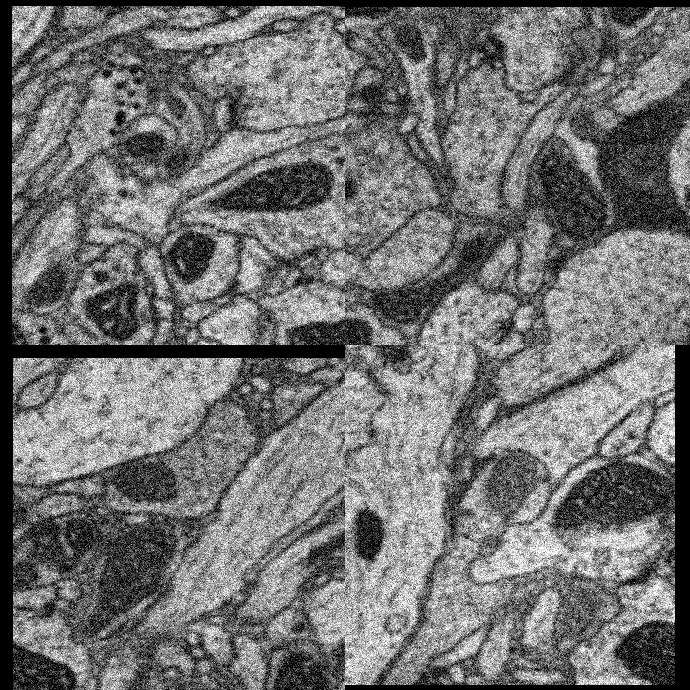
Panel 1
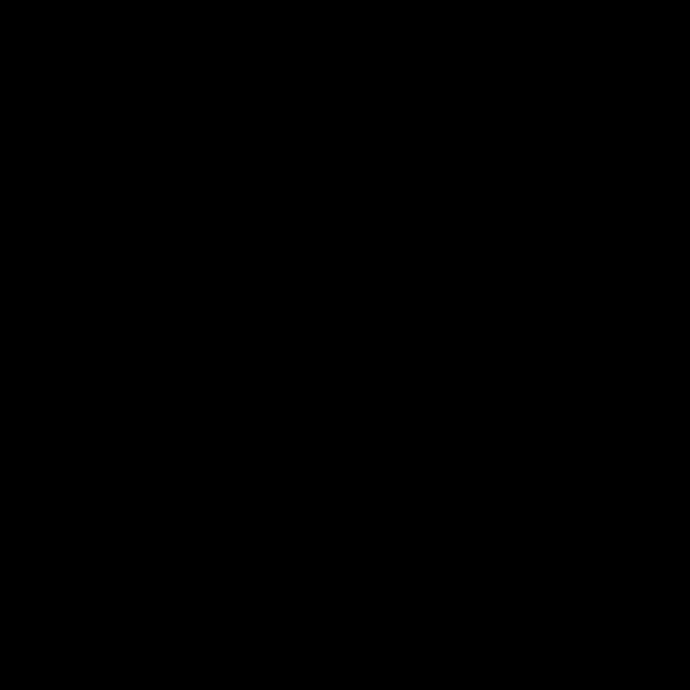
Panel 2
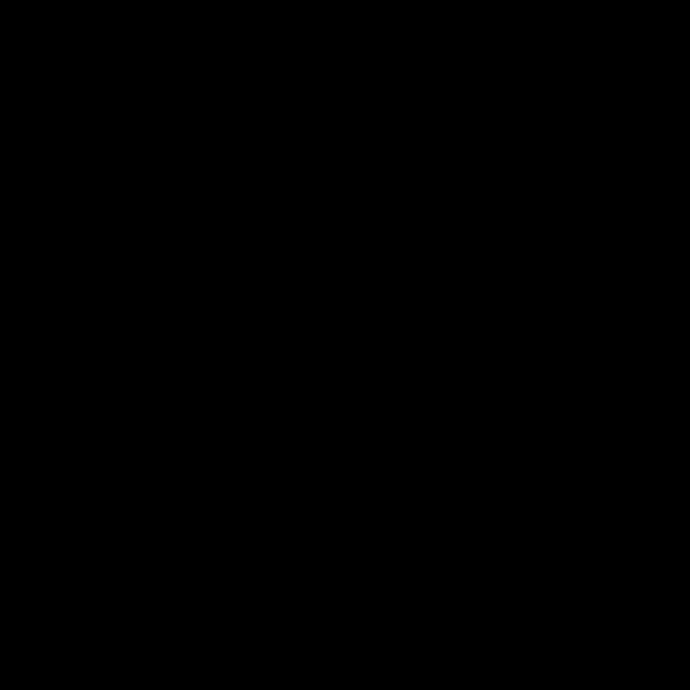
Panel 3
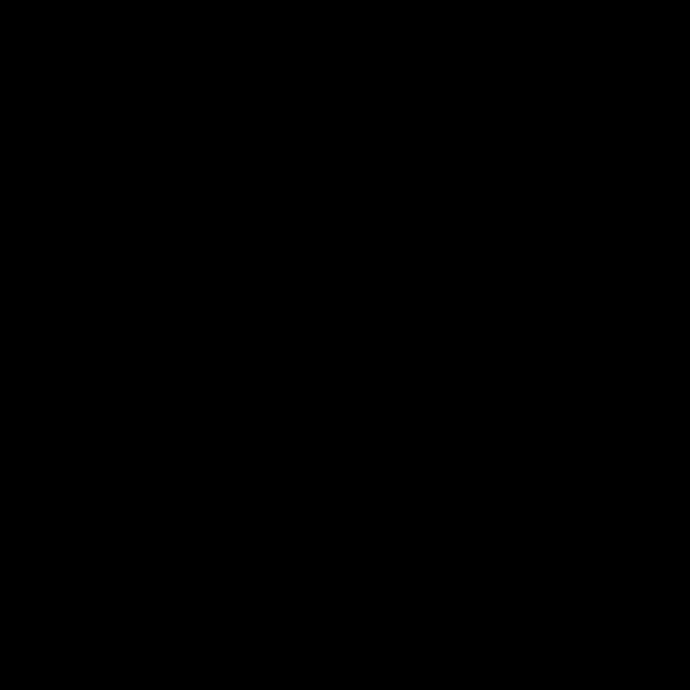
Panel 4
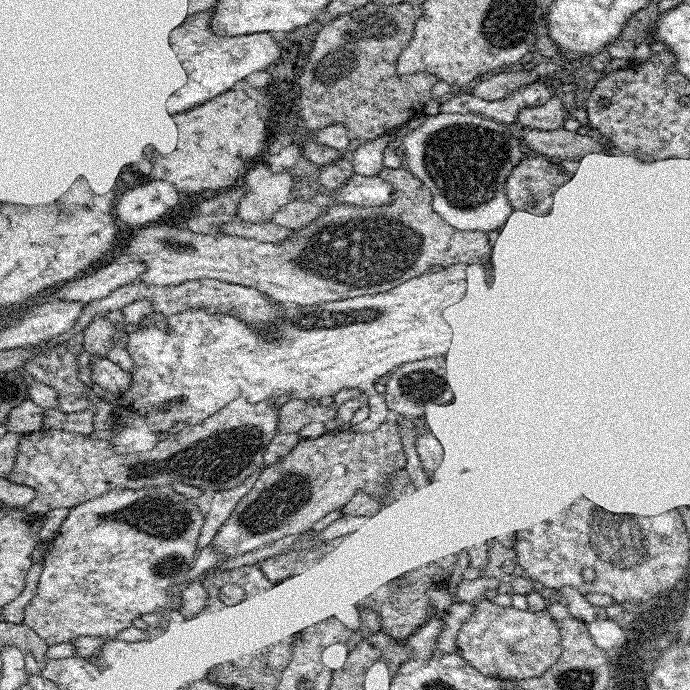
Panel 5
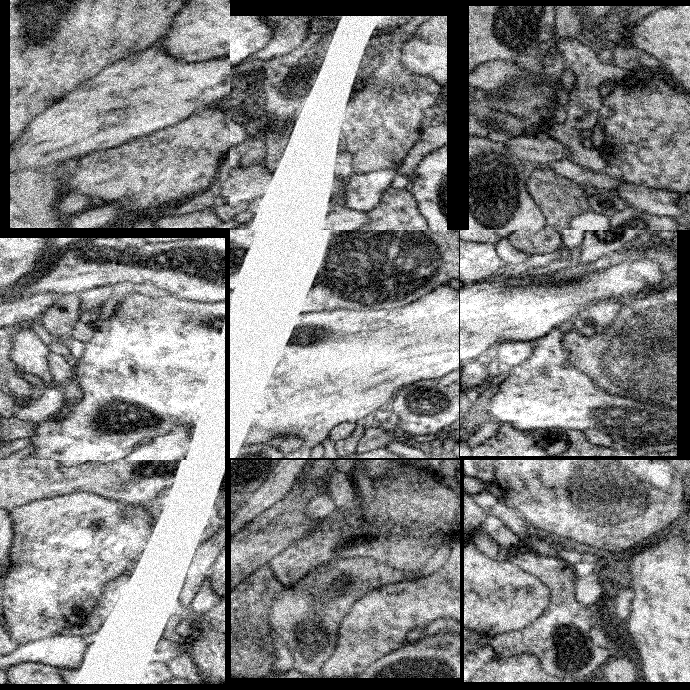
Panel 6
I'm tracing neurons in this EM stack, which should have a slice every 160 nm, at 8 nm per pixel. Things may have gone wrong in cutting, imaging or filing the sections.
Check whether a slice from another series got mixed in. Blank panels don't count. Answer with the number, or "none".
none

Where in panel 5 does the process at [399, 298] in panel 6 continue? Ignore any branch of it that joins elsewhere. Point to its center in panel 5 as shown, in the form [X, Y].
[349, 254]

